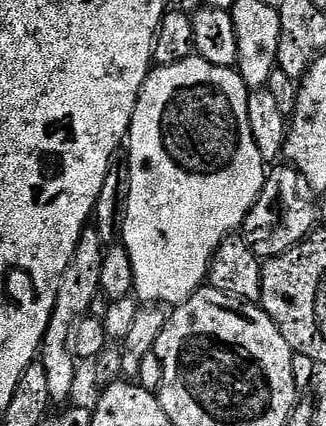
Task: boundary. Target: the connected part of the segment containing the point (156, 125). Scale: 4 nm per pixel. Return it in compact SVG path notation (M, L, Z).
M198 56L186 58L177 64L155 66L147 75L125 139L125 154L127 150L125 165L129 172L129 192L127 193L127 209L121 218L121 245L129 252L129 260L133 264L133 280L135 281L133 294L140 303L174 308L185 300L189 300L189 296L193 296L206 283L207 270L211 266L211 257L215 255L216 248L242 227L249 208L253 208L263 187L265 163L261 152L257 152L257 144L253 140L253 132L249 128L248 93L238 69L230 66L214 66Z

